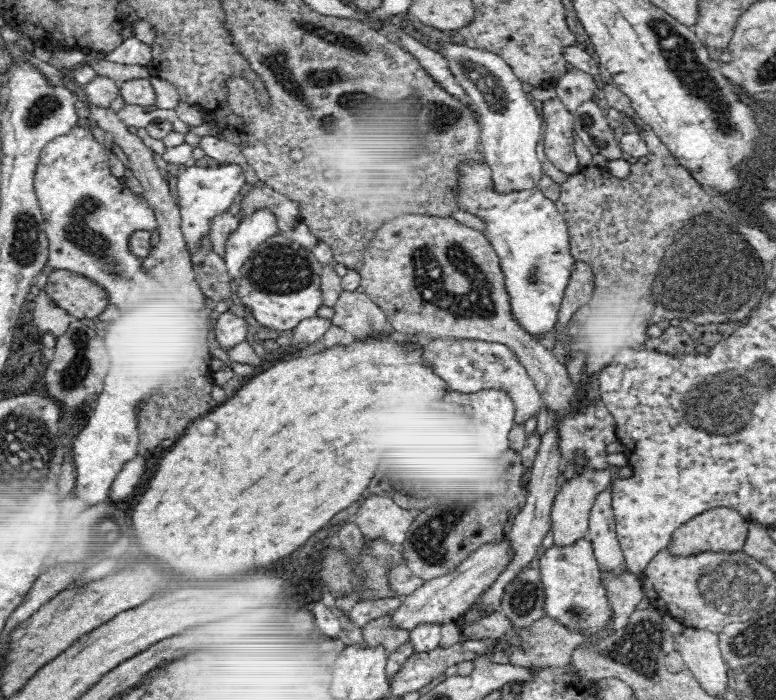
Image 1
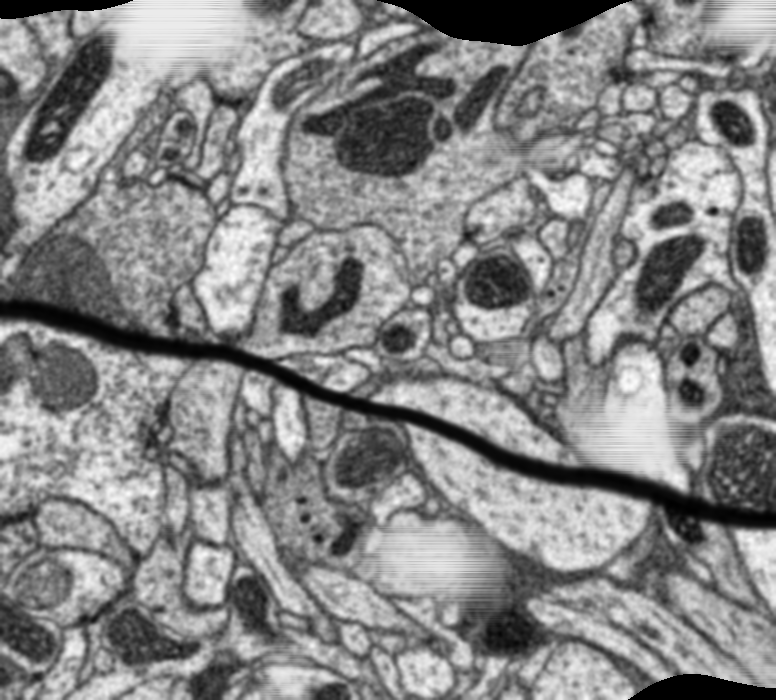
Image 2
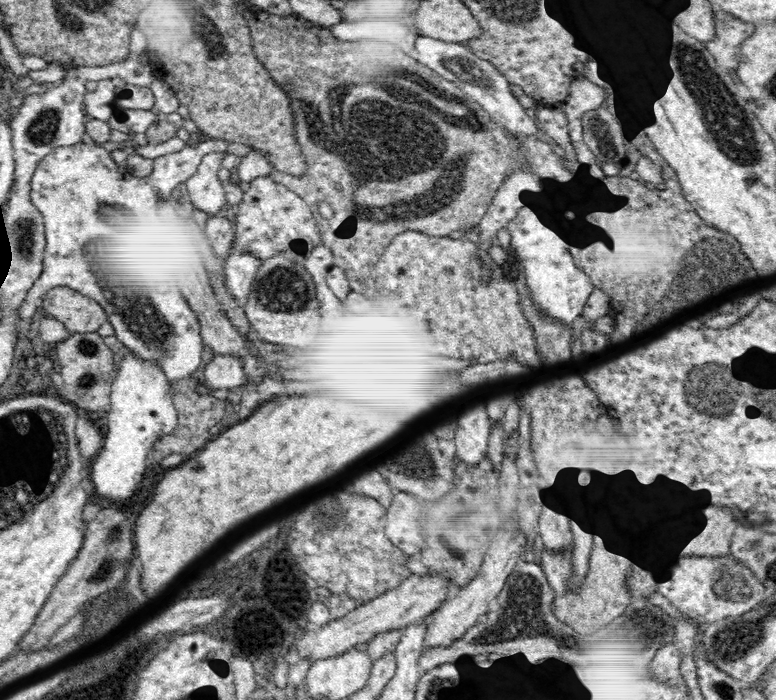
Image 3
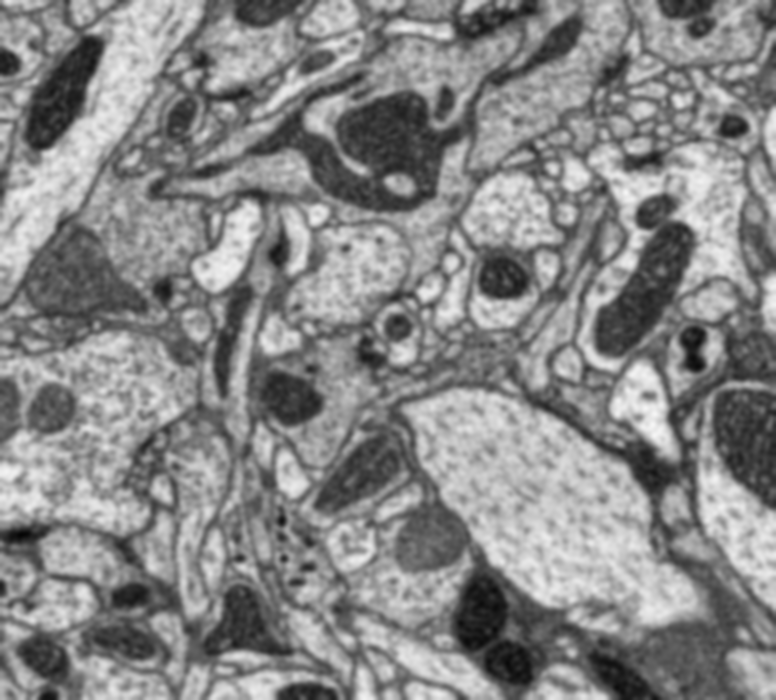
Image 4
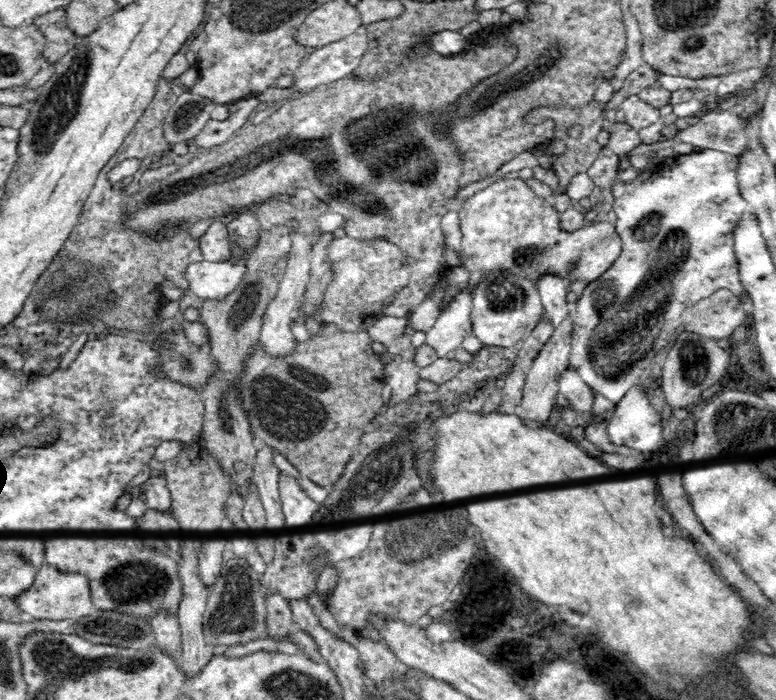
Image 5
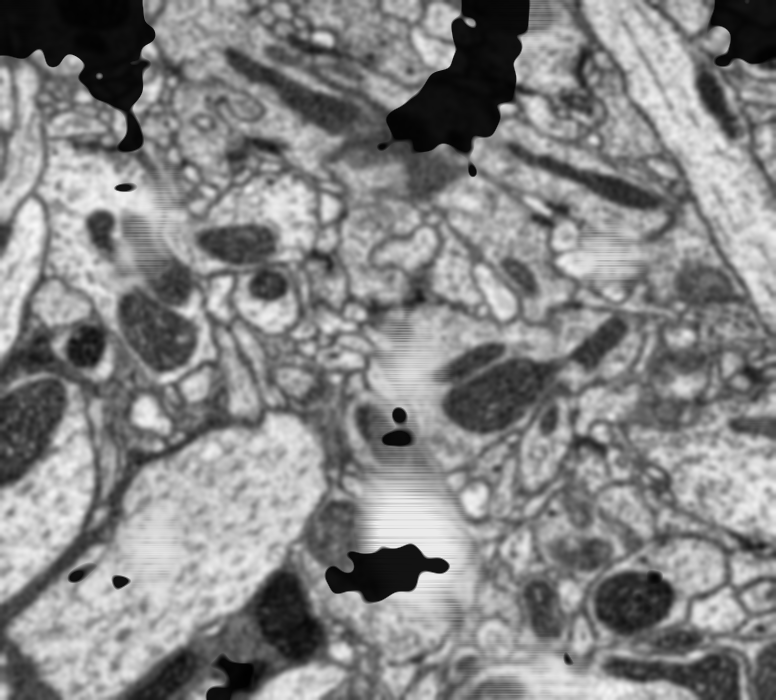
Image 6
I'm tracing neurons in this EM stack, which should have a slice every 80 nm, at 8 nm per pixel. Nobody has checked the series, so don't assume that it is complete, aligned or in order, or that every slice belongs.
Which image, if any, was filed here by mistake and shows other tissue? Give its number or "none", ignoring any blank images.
none

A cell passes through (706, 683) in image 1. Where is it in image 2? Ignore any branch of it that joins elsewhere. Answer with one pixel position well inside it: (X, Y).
(59, 681)

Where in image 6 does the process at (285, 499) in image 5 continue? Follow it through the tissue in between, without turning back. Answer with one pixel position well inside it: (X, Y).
(474, 500)

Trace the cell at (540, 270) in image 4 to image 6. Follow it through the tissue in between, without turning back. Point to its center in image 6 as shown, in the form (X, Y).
(218, 302)

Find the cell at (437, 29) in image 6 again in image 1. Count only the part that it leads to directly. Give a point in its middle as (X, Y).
(445, 6)

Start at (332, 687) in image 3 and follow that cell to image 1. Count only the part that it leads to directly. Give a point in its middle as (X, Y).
(359, 674)

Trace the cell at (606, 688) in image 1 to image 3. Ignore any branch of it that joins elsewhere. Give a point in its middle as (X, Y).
(666, 698)

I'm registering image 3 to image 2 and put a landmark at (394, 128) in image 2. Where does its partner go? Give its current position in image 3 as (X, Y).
(383, 128)

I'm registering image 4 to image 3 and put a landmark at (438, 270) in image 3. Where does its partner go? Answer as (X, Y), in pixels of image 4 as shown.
(346, 254)

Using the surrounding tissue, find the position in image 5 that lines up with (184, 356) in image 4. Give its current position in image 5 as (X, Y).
(185, 369)

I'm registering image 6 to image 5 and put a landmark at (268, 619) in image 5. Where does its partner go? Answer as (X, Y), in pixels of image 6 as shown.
(506, 634)

